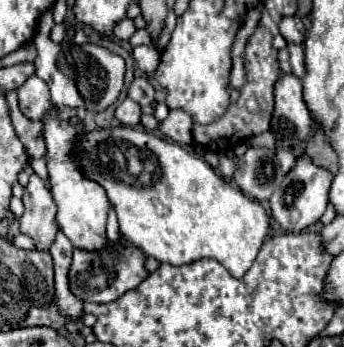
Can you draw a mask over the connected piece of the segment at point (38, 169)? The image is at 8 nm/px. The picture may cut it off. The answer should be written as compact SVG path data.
M32 159L32 169L34 169L34 173L42 179L42 183L44 183L44 187L46 189L50 189L50 183L48 183L48 173L46 173L46 161L44 159Z

